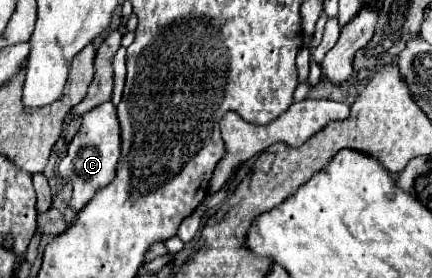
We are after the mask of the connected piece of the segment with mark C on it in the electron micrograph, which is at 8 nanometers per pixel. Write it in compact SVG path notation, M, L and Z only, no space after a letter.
M111 101L101 103L99 107L93 107L83 115L81 127L73 141L69 143L67 155L59 161L59 173L73 183L73 199L71 209L81 211L95 191L99 187L105 187L115 177L115 163L119 161L119 149L121 149L121 137L119 137L119 121L115 113L115 105Z

